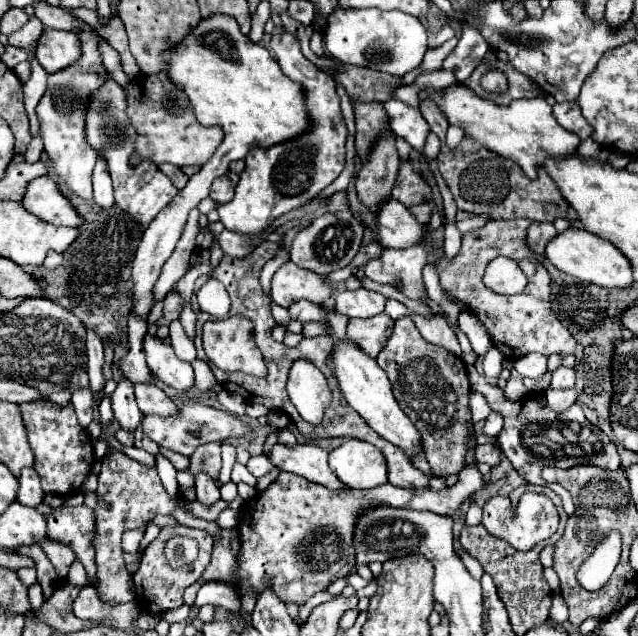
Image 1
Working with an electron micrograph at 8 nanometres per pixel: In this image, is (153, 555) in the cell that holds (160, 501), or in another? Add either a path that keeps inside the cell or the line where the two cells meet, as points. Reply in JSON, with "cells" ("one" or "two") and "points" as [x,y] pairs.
{"cells":"two","points":[[180,524],[186,525],[190,528],[199,528],[205,530],[206,532],[209,532],[215,539]]}

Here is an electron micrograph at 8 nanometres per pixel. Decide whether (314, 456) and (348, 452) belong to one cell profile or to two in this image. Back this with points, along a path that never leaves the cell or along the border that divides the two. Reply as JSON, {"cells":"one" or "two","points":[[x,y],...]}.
{"cells":"two","points":[[329,452],[329,467],[343,483],[348,485],[348,488]]}

